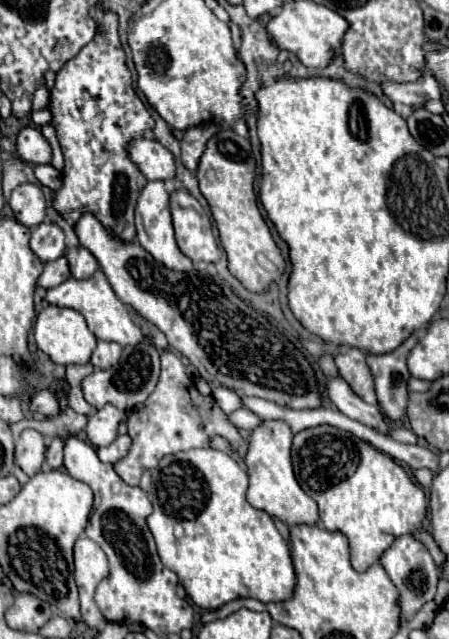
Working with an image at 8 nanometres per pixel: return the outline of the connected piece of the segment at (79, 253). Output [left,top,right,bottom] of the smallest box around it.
[65,245,99,279]

